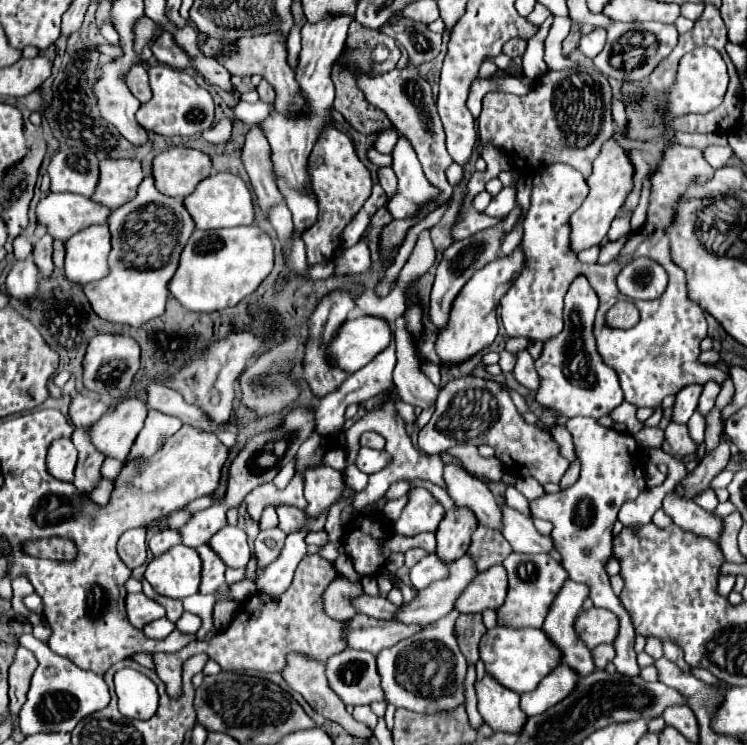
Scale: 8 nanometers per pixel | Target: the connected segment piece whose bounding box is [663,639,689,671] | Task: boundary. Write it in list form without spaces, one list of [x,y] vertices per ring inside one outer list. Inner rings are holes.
[[[663,639],[663,651],[665,651],[667,659],[671,659],[673,663],[677,663],[683,671],[689,671],[689,665],[683,659],[683,649],[673,639]]]

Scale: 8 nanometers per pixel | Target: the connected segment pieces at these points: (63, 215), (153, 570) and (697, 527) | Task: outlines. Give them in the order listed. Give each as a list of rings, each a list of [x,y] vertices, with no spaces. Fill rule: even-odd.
[[[49,193],[37,205],[39,223],[47,225],[53,239],[63,241],[89,225],[107,223],[109,215],[111,209],[89,197],[73,193]]]
[[[175,545],[149,563],[145,579],[159,595],[171,599],[185,599],[195,595],[201,583],[199,553],[191,547]]]
[[[669,493],[663,499],[663,511],[683,531],[691,531],[697,537],[705,537],[713,543],[719,543],[723,519],[717,517],[715,513],[701,509],[697,503],[683,503],[683,499],[675,499],[675,493]]]

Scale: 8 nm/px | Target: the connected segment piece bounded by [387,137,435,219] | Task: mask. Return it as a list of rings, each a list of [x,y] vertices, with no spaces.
[[[399,137],[393,149],[393,171],[399,179],[399,191],[387,207],[393,217],[407,219],[407,215],[417,213],[419,203],[423,203],[423,199],[431,199],[431,195],[435,195],[435,189],[427,185],[417,153],[407,137]]]

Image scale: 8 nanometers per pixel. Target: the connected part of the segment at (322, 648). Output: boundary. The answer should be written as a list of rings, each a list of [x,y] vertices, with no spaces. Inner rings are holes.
[[[307,553],[295,571],[291,587],[283,595],[271,597],[265,593],[255,593],[251,599],[239,605],[239,611],[231,619],[231,623],[223,631],[215,633],[213,639],[195,641],[183,651],[171,655],[155,655],[157,675],[165,681],[167,691],[171,691],[171,695],[179,695],[181,667],[187,661],[187,657],[197,653],[207,653],[209,659],[217,661],[223,671],[253,669],[265,673],[281,673],[285,669],[289,653],[301,653],[325,665],[329,657],[347,649],[347,621],[337,621],[329,617],[323,607],[323,591],[333,579],[333,563],[323,559],[321,555]]]

